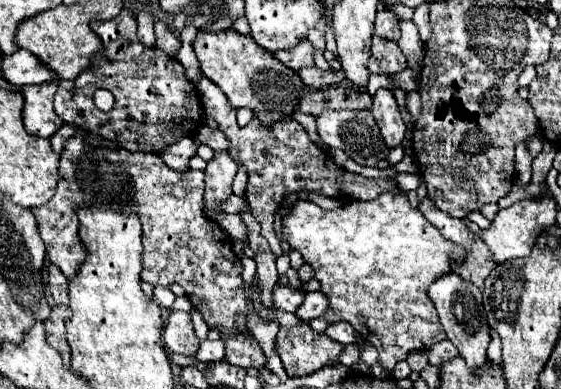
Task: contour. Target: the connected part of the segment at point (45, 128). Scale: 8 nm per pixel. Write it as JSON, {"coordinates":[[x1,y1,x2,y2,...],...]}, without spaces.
{"coordinates":[[43,82,37,86,23,86,21,94,25,100,23,106,23,124,27,134,51,138,63,122,55,114,53,96,57,90,57,82]]}

